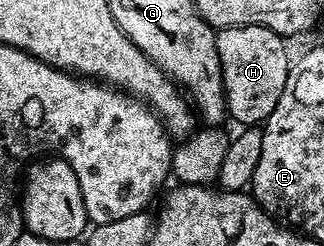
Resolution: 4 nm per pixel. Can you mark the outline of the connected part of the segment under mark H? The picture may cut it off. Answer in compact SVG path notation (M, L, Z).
M263 27L224 29L217 32L217 36L229 118L242 123L238 125L265 124L272 109L276 109L276 101L280 101L280 93L284 93L290 72L292 55L286 52L286 47L282 44L285 43L283 36Z

